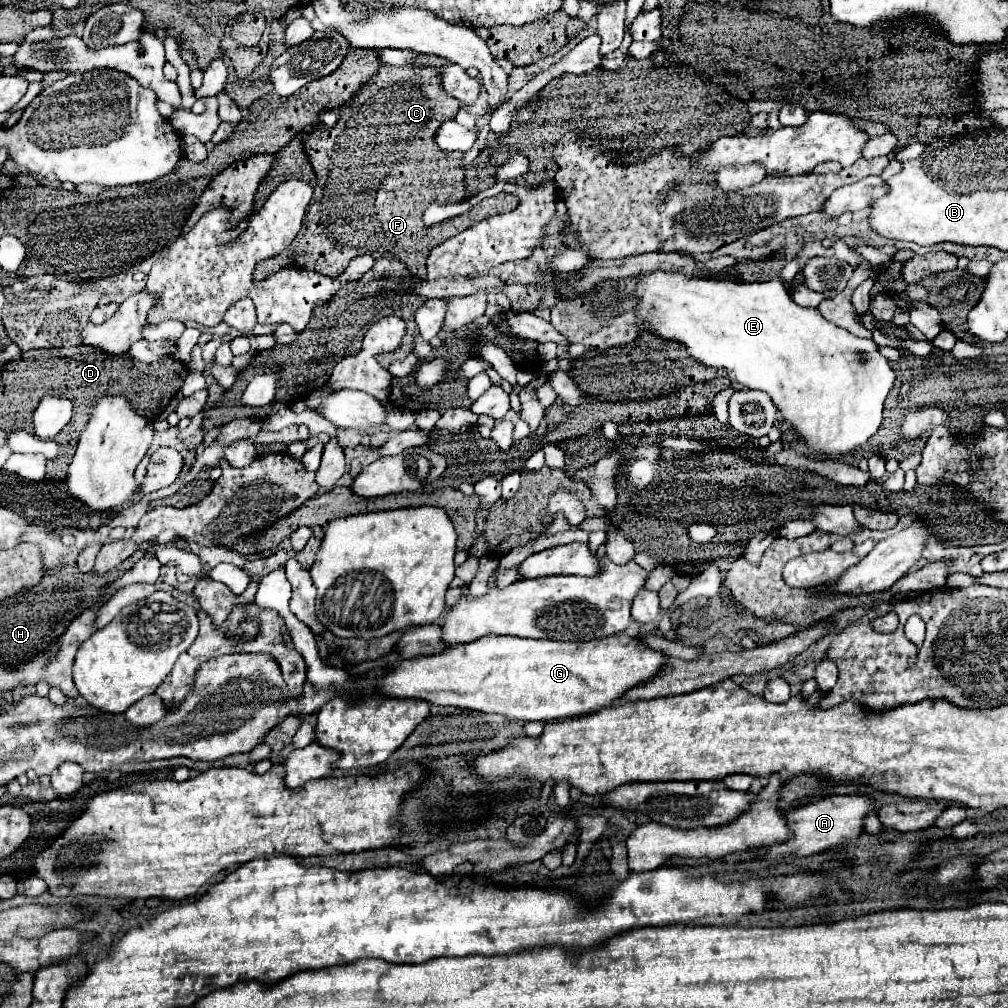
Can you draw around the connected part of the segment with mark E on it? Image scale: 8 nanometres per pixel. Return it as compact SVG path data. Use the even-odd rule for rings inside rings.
M658 270L640 274L634 294L640 298L636 322L644 330L652 330L666 340L682 342L698 362L726 368L742 386L766 392L784 422L796 430L798 440L820 454L822 460L834 460L836 456L854 452L880 428L882 406L894 386L892 362L880 354L874 340L850 334L842 326L826 320L816 308L798 306L778 278L768 282L730 282Z

